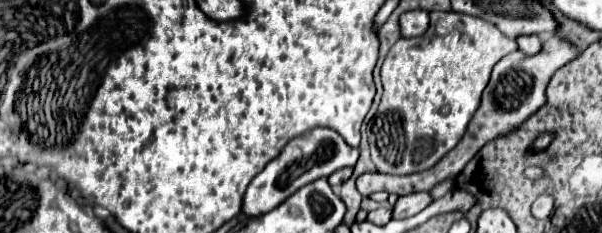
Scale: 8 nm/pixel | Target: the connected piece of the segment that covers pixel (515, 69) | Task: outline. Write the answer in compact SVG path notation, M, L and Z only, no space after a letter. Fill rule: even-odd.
M553 35L543 43L543 51L539 55L525 55L523 51L515 51L509 53L507 57L503 57L491 73L491 81L485 87L483 95L481 95L481 105L475 111L475 115L471 117L471 123L463 135L463 139L431 169L423 171L423 173L415 173L415 175L405 175L405 177L395 177L395 175L383 175L383 173L363 173L357 177L355 185L357 191L363 197L369 197L375 191L387 191L387 193L395 193L395 195L409 195L415 191L431 191L439 181L453 177L457 173L463 171L463 167L481 151L481 147L493 139L505 137L507 133L519 129L535 111L539 111L545 101L545 89L547 83L551 81L553 73L557 69L561 69L565 63L569 63L571 59L577 59L581 55L581 51L577 49L577 45L573 45L569 39Z

